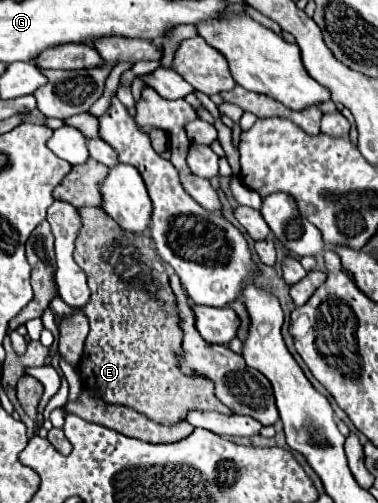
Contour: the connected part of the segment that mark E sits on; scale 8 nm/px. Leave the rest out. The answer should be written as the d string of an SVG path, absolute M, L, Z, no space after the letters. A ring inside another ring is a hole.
M78 208L78 212L84 226L76 240L74 260L86 272L92 292L90 302L80 308L80 312L86 314L90 320L86 352L78 364L82 386L86 390L92 390L106 404L134 408L146 418L166 426L182 422L192 410L214 410L232 416L234 412L216 398L214 382L210 378L202 374L188 376L178 364L182 354L182 328L178 306L170 288L166 266L152 246L152 238L148 234L130 236L130 232L122 232L122 228L118 228L118 224L102 208Z

